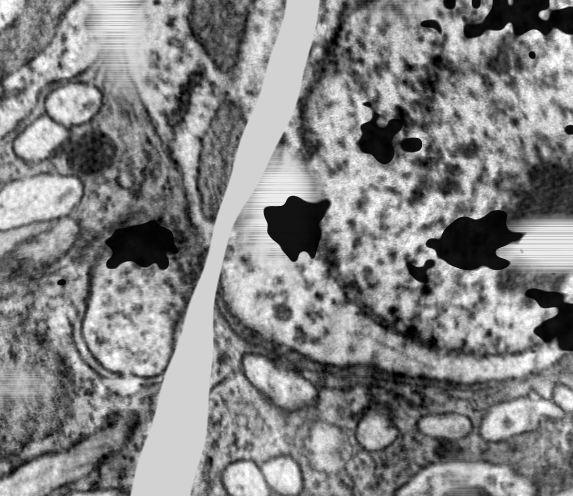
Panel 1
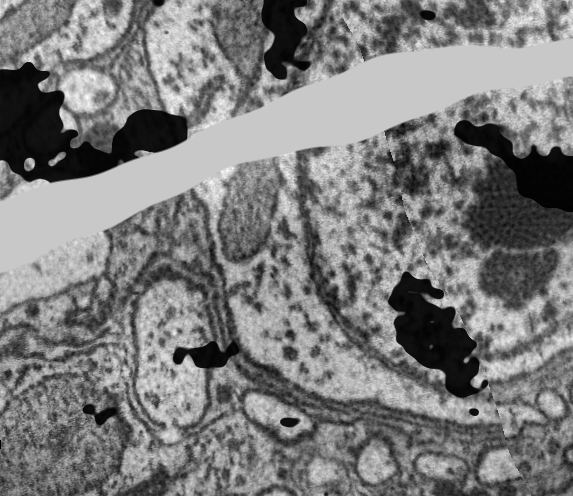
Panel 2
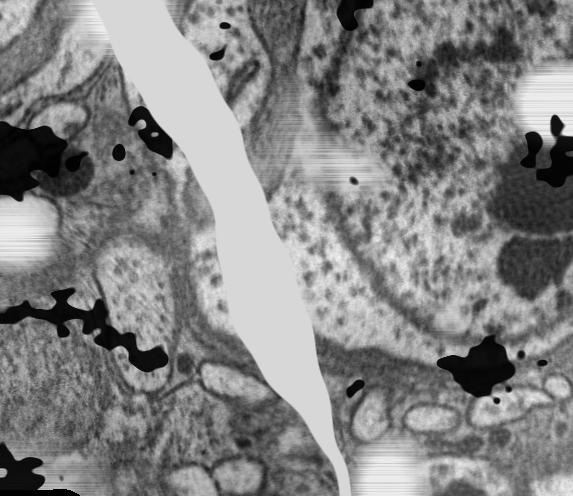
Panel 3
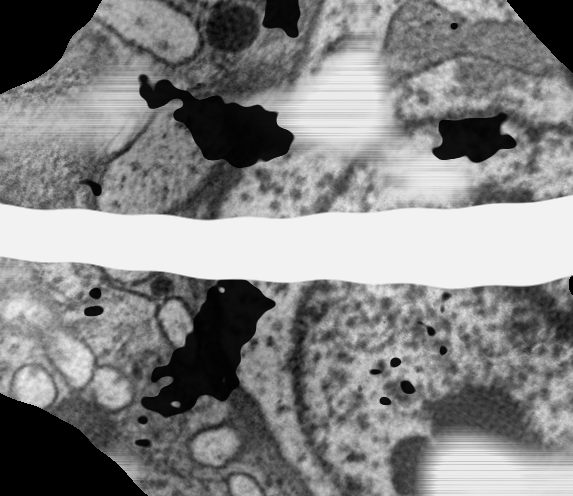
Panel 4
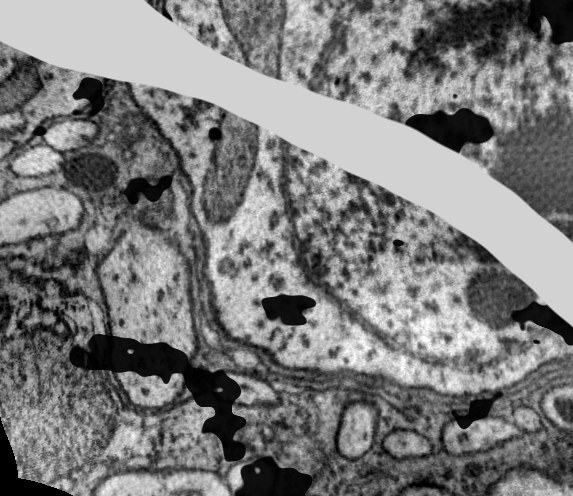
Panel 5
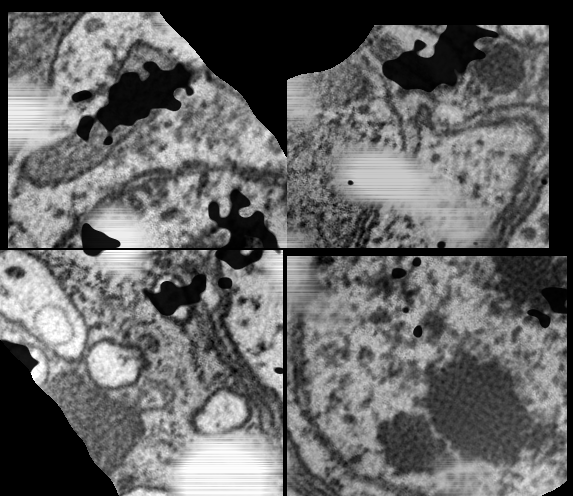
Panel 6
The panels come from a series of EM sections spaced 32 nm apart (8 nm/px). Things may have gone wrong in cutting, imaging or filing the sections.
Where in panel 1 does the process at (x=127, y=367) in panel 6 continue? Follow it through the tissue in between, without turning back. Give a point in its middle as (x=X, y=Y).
(x=284, y=477)

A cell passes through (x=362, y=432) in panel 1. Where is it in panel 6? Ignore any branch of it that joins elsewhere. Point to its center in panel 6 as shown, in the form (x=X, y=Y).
(x=226, y=411)

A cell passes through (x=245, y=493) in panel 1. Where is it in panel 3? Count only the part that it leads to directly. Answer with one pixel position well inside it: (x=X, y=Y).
(x=193, y=484)

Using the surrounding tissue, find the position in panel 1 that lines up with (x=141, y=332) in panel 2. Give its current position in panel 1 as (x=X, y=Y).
(x=97, y=275)

